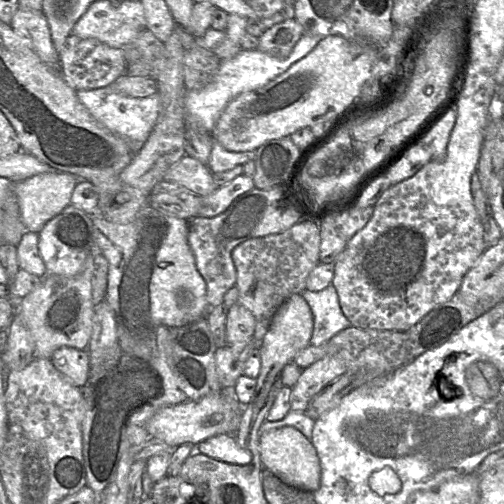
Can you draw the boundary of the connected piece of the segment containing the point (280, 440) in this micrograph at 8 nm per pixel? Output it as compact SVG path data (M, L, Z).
M291 426L274 429L260 435L260 454L264 468L270 470L288 486L308 492L320 487L321 467L319 457L312 441Z

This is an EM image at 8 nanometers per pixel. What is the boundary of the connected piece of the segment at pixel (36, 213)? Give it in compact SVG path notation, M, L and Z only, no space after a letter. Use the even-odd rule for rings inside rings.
M56 171L15 183L14 193L26 229L39 234L49 220L70 204L79 181L73 174Z

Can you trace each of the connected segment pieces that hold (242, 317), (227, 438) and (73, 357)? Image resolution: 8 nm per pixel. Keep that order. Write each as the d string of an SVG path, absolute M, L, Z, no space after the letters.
M236 302L226 321L226 341L231 348L245 348L254 339L256 320L253 314Z
M235 434L213 436L197 448L202 454L229 464L247 465L251 461L249 452L237 444Z
M61 347L51 357L54 366L75 386L82 388L88 380L90 356L88 350Z

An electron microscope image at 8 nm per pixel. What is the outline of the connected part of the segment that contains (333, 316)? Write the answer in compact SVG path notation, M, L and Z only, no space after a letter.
M333 284L319 292L305 290L301 294L314 317L310 345L320 346L350 326L349 320L342 312Z

